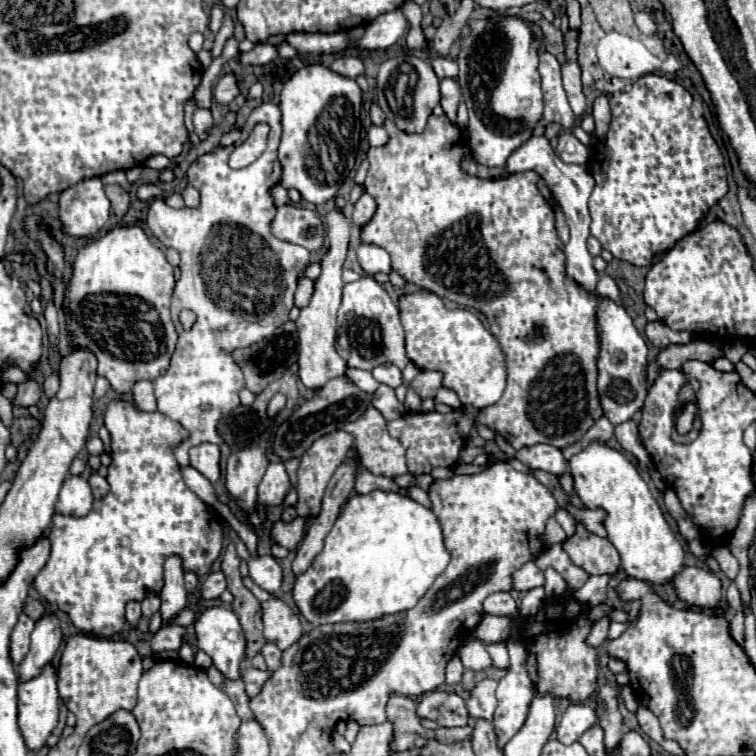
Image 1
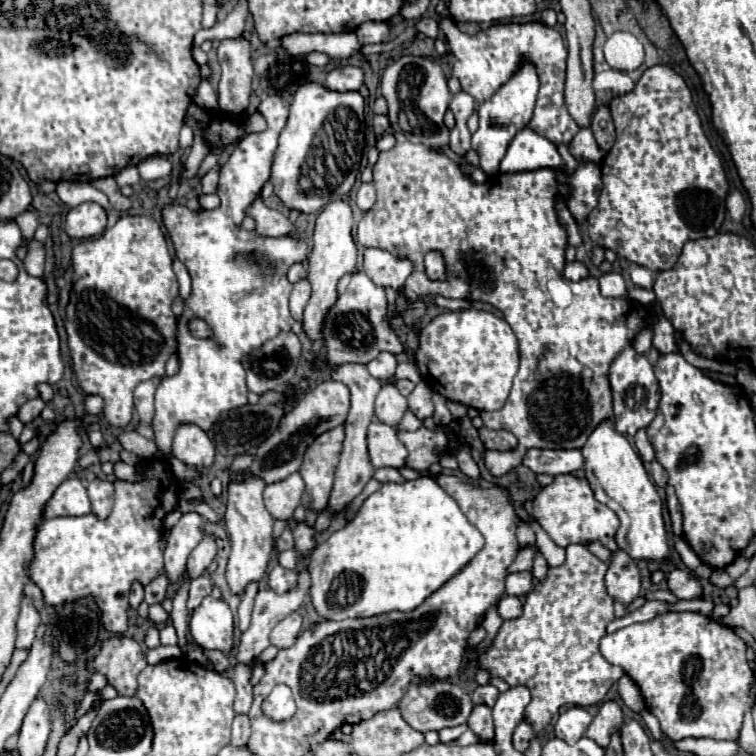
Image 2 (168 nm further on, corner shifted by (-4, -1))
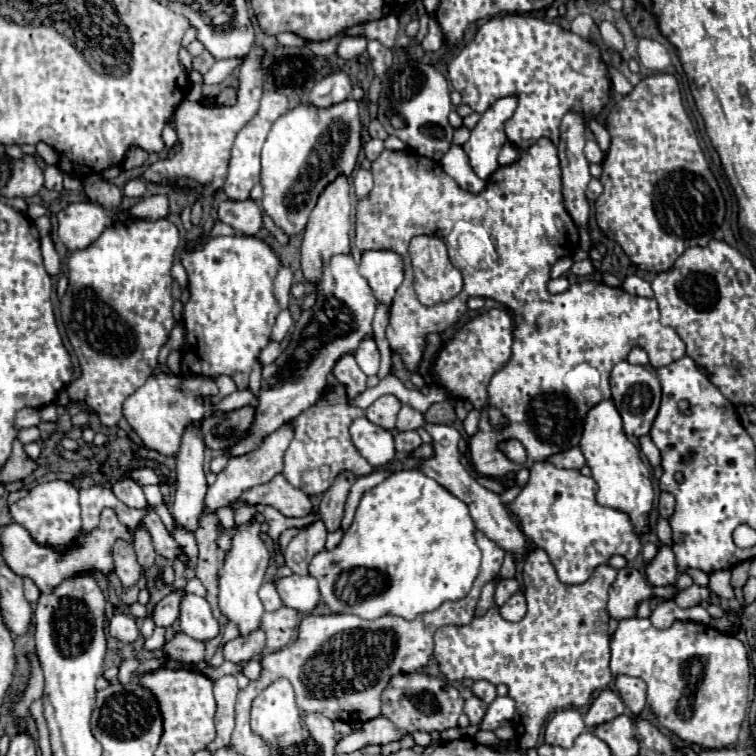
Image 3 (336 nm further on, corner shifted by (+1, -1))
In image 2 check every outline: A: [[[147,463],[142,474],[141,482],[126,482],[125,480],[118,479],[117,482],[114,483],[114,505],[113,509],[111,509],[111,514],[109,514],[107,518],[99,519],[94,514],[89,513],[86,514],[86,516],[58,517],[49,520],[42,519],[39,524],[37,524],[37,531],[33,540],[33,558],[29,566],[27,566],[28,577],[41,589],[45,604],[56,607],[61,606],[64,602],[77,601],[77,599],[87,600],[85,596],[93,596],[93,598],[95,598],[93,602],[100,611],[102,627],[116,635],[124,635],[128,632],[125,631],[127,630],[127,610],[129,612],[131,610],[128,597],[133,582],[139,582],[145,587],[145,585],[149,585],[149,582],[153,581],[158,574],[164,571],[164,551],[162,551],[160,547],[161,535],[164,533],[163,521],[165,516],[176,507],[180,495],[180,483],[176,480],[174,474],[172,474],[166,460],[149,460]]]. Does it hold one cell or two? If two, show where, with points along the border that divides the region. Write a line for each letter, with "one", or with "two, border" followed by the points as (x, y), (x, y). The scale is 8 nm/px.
A: one

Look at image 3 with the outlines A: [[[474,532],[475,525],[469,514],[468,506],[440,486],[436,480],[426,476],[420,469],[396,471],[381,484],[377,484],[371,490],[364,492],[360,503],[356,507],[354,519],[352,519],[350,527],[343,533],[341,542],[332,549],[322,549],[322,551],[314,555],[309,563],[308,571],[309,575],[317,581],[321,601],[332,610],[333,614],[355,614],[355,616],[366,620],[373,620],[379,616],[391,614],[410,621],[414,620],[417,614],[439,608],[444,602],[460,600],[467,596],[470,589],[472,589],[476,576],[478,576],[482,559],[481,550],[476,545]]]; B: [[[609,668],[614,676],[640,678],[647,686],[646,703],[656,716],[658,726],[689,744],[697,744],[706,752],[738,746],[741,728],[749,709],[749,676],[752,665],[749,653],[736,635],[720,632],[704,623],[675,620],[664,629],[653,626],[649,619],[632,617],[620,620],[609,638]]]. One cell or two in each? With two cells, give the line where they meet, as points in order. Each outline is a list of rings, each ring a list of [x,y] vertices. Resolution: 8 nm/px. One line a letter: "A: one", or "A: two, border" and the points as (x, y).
A: one
B: one

